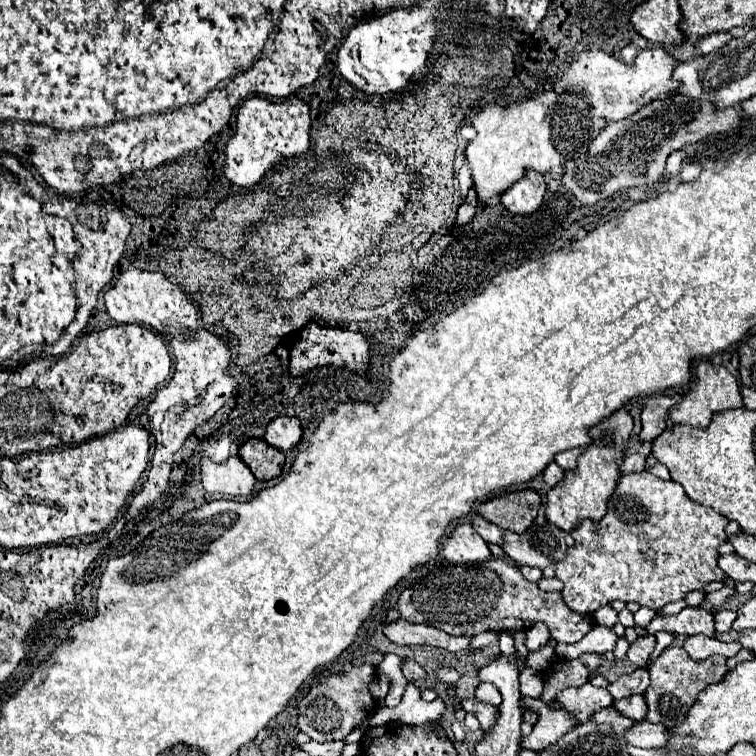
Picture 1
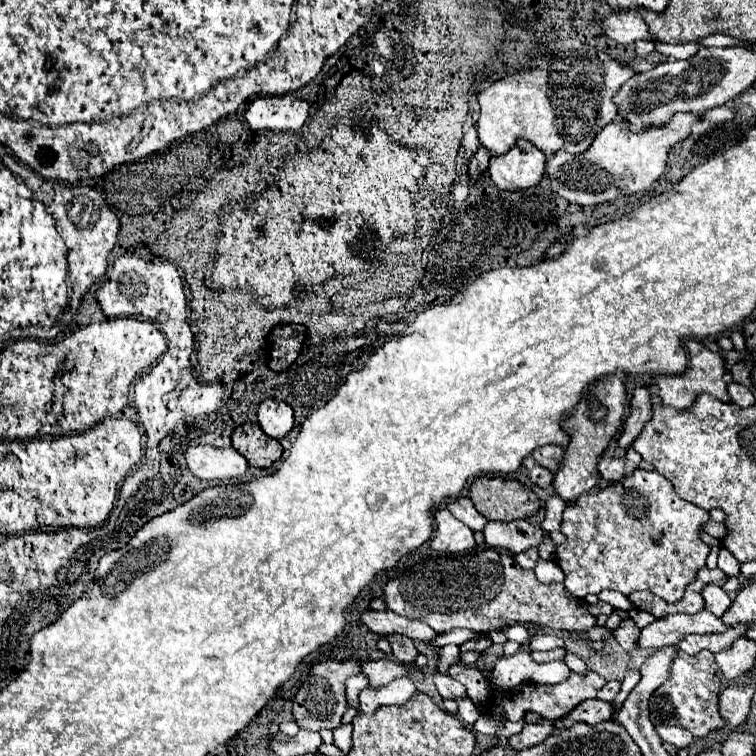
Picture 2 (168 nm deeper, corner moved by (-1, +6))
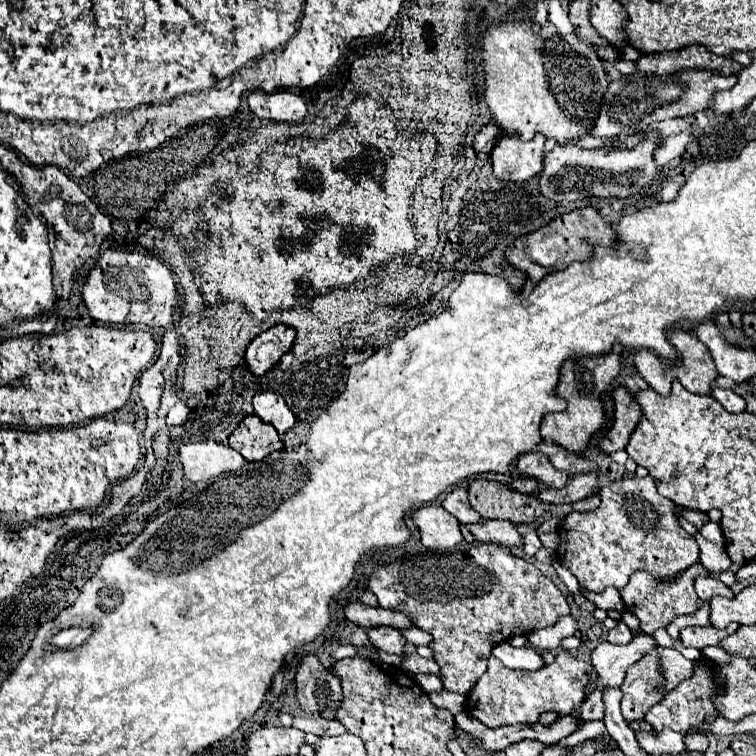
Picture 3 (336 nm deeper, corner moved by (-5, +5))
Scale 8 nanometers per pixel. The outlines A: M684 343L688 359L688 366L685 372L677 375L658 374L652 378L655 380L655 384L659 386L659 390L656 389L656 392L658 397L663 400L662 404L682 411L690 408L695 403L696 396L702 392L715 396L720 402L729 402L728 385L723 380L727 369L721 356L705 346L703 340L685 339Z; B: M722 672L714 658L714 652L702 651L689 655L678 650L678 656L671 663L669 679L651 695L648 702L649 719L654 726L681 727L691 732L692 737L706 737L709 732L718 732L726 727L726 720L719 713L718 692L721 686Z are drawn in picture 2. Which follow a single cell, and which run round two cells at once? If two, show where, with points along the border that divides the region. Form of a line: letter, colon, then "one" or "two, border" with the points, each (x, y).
A: one
B: one

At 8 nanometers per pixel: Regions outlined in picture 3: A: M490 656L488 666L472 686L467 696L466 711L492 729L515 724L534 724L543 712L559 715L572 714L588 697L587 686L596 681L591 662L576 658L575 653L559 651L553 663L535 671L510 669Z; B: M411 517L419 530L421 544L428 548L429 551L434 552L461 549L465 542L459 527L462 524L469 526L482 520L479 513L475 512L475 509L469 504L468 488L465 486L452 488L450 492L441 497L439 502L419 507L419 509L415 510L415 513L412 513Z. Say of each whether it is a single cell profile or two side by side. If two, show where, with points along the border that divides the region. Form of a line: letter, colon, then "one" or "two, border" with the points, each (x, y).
A: one
B: two, border (438, 503), (450, 512), (462, 523)

